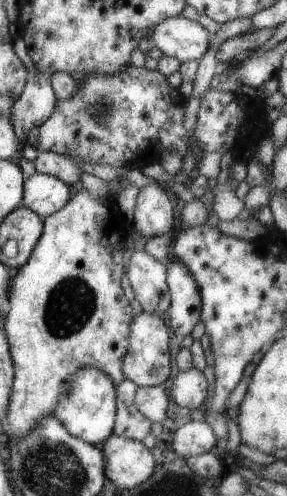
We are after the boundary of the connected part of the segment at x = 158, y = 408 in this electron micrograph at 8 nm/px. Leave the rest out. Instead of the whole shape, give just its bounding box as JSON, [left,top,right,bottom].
[134,385,170,423]

